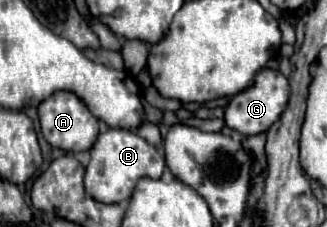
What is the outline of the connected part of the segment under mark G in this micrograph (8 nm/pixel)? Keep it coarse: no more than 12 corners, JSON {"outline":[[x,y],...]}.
{"outline":[[261,69],[225,109],[241,135],[265,133],[287,107],[289,79]]}

